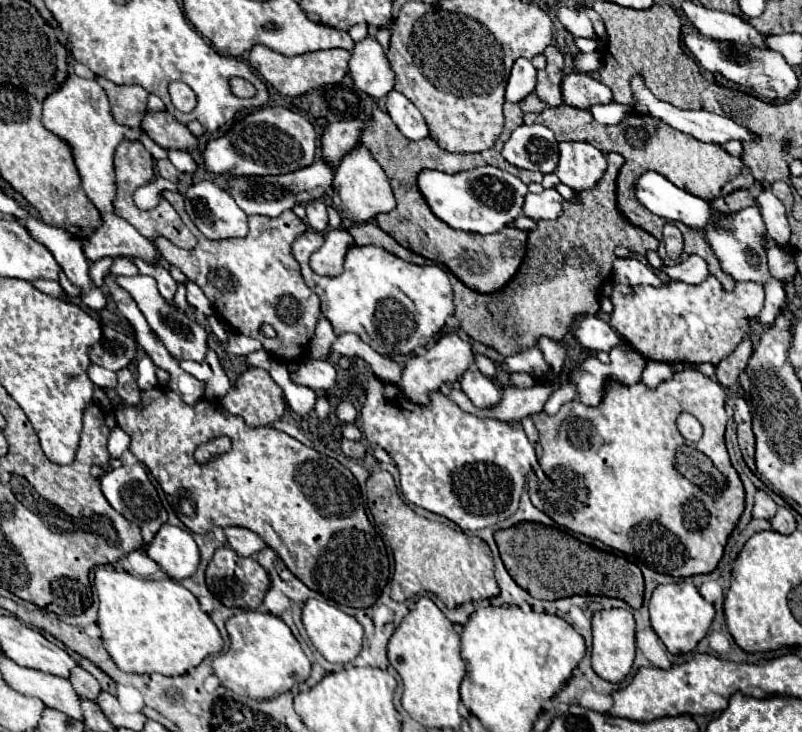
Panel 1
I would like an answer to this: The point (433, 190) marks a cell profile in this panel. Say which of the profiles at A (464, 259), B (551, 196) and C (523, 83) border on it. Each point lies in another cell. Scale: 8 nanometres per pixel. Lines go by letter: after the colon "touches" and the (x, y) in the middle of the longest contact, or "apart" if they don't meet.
A: touches (456, 172)
B: touches (523, 202)
C: apart

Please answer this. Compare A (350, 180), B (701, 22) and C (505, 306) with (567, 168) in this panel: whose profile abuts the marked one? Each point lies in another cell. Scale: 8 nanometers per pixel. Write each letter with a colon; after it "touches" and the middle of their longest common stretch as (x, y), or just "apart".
A: apart
B: apart
C: touches (599, 179)

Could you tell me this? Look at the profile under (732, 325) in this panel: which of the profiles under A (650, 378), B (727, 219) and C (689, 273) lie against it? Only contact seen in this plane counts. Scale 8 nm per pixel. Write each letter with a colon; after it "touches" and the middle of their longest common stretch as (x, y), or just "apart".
A: touches (658, 361)
B: touches (751, 281)
C: touches (688, 283)

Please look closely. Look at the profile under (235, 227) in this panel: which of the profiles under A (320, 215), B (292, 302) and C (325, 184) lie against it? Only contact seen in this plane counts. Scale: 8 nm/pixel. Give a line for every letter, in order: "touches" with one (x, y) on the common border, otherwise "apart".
A: apart
B: touches (203, 234)
C: touches (236, 202)

